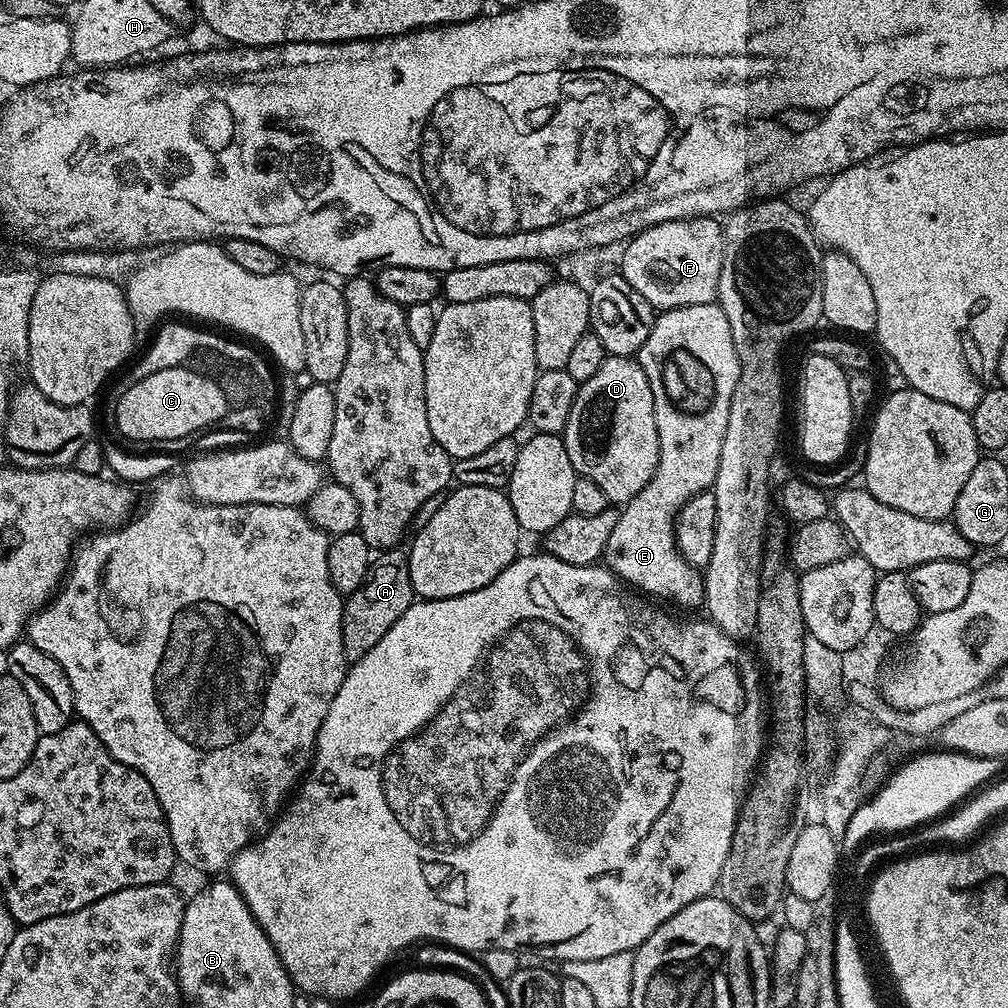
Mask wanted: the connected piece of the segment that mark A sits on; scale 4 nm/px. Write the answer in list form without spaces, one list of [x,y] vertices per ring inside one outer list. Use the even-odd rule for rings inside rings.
[[[399,547],[381,551],[366,570],[362,586],[358,586],[358,590],[351,592],[344,600],[342,650],[345,661],[355,662],[374,650],[374,646],[378,646],[378,642],[386,638],[386,630],[390,630],[390,626],[394,626],[394,622],[398,622],[398,618],[402,618],[402,614],[406,614],[413,603],[407,551]]]

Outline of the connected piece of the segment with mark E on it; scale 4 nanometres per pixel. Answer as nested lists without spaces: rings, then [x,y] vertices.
[[[713,302],[711,304],[695,304],[694,306],[682,306],[681,308],[669,308],[661,311],[652,324],[650,338],[646,338],[646,342],[642,342],[638,359],[646,378],[650,382],[650,390],[654,394],[654,418],[658,426],[658,446],[660,447],[658,470],[654,470],[654,478],[650,478],[650,482],[644,487],[642,494],[638,494],[631,502],[619,509],[618,526],[614,526],[613,532],[610,533],[602,560],[619,580],[623,580],[625,584],[645,597],[655,598],[660,602],[669,600],[670,603],[677,604],[680,608],[697,607],[699,609],[704,602],[704,582],[701,573],[693,568],[691,564],[687,564],[676,549],[676,515],[680,513],[682,506],[686,506],[686,502],[690,502],[690,498],[694,498],[699,492],[709,491],[712,483],[716,480],[718,462],[722,458],[722,438],[726,438],[726,422],[730,418],[730,402],[734,398],[734,386],[738,386],[738,378],[740,377],[738,350],[734,346],[734,334],[730,334],[730,322],[726,322],[726,314],[720,308],[719,303]]]

